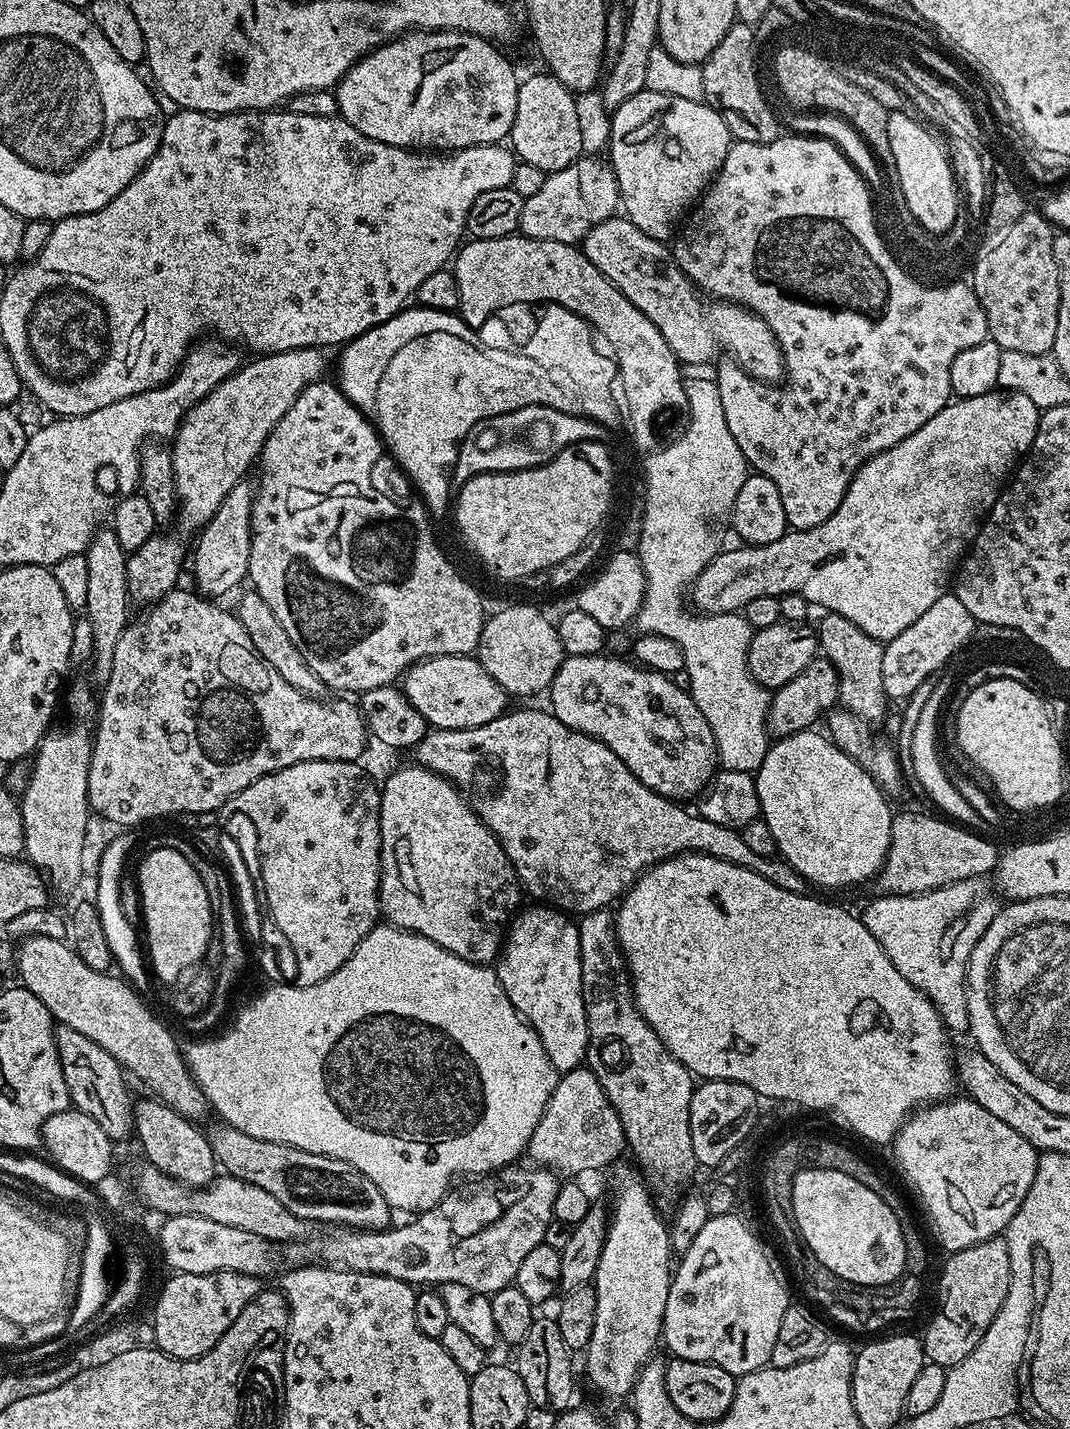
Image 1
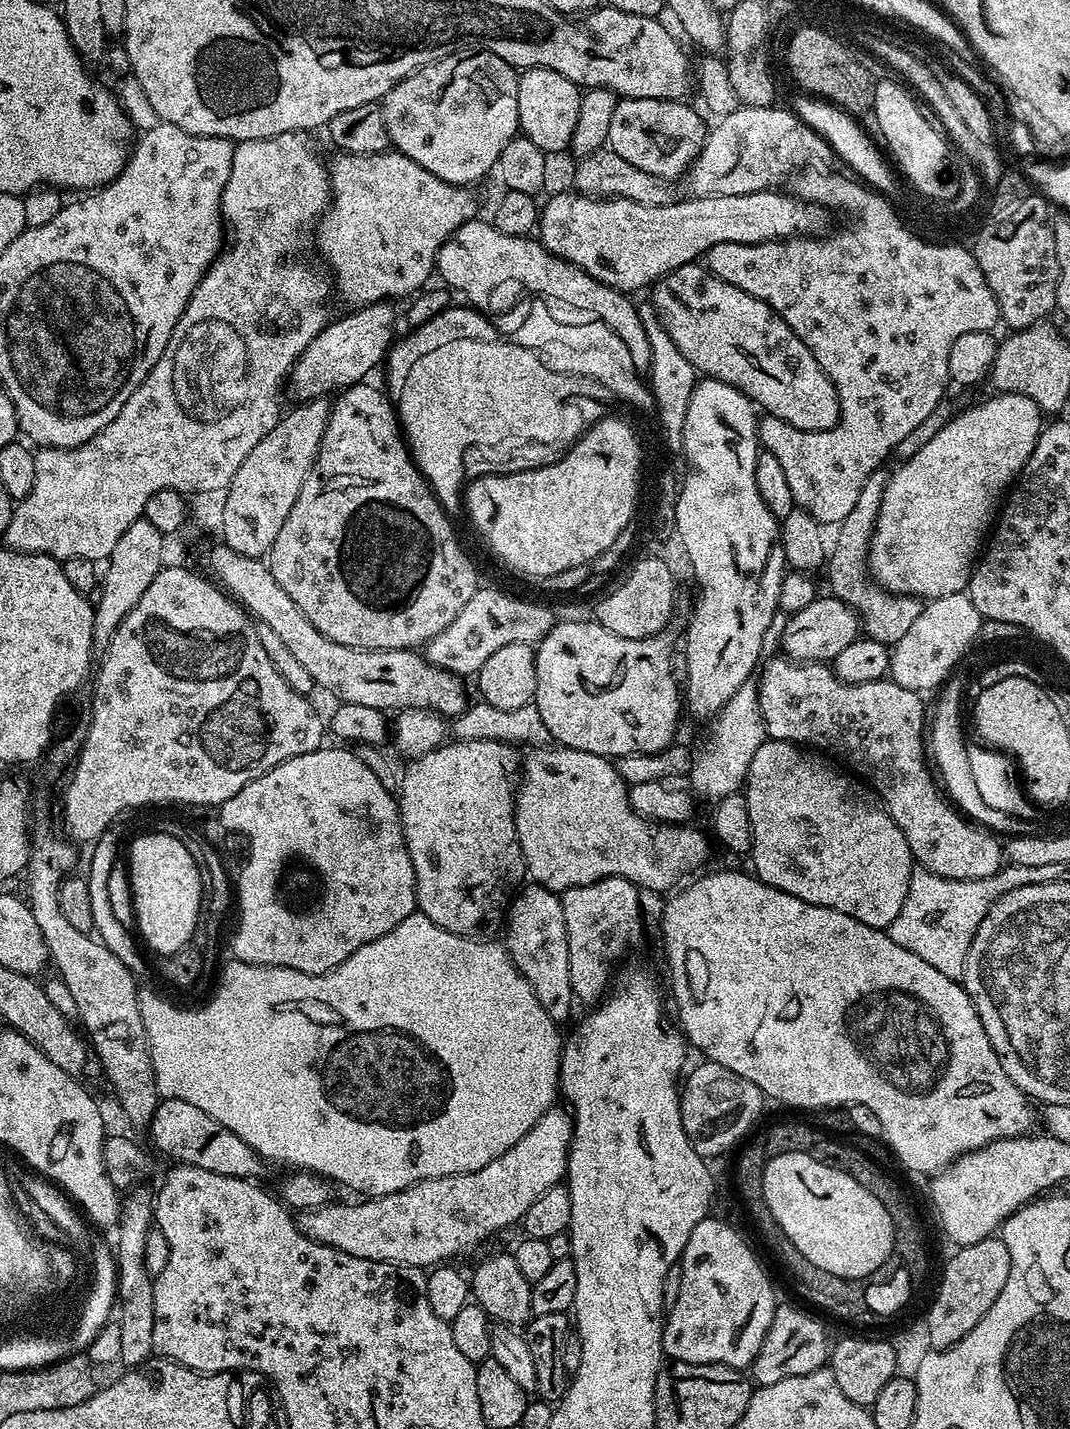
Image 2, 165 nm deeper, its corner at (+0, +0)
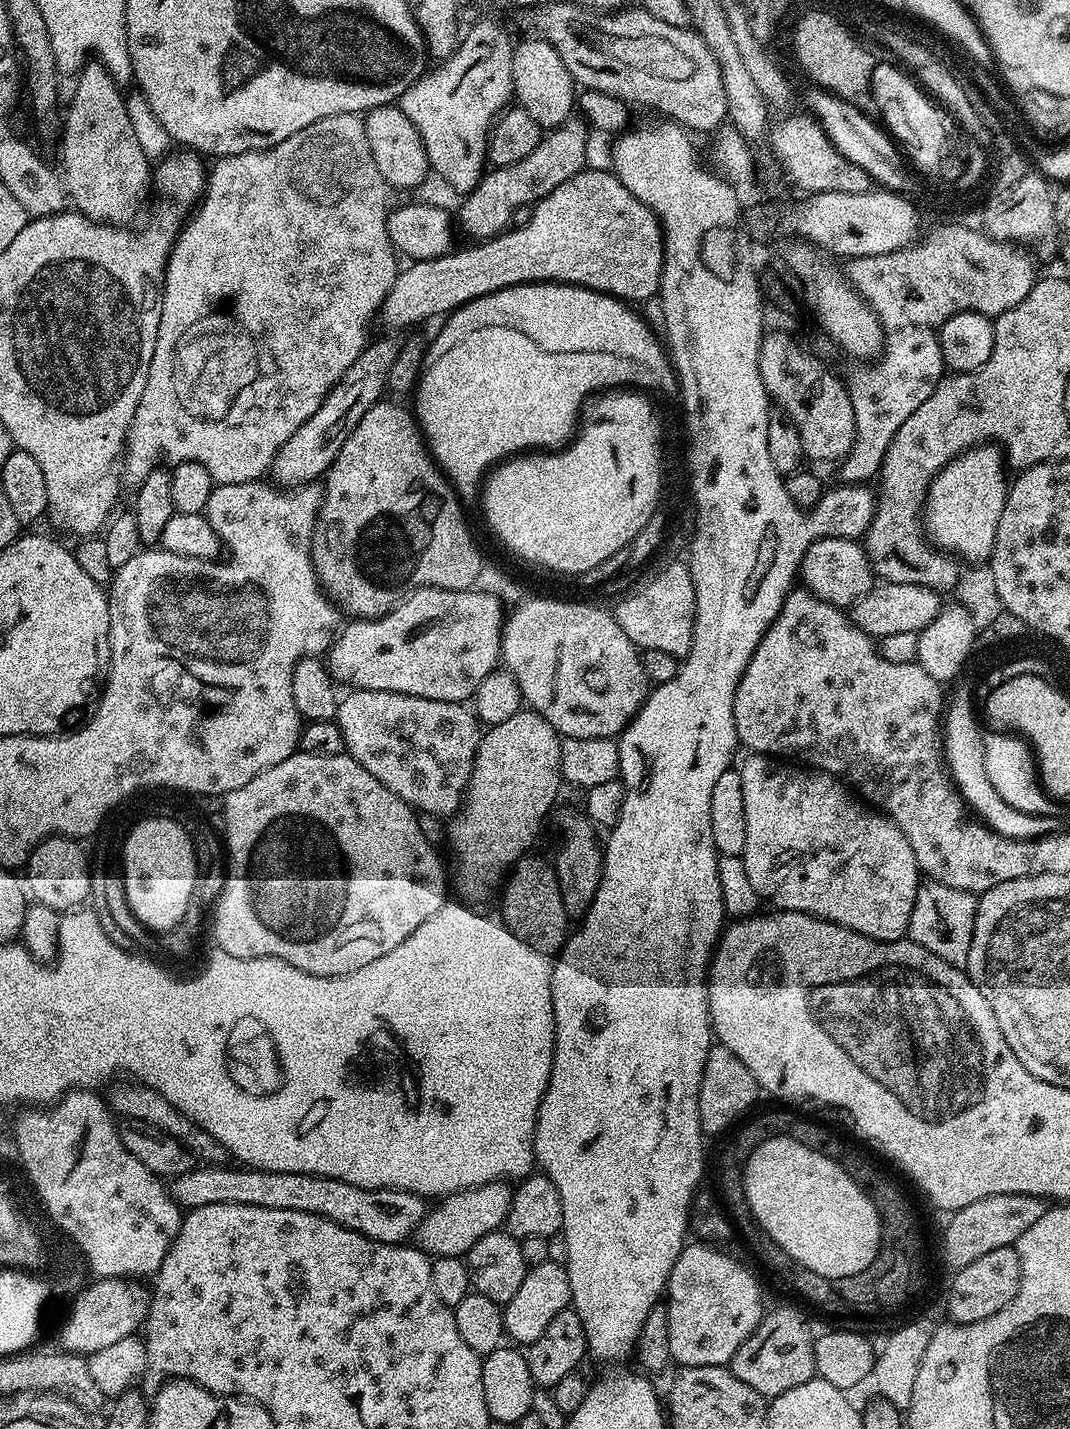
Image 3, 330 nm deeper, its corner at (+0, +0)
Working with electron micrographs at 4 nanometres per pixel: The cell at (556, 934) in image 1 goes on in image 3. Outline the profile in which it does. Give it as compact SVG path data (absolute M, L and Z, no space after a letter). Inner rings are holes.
M536 854L523 856L503 885L503 896L504 901L501 902L499 911L512 935L533 952L559 953L570 935L570 917L562 906L562 894L555 867L549 861L547 864L546 861L539 860Z

